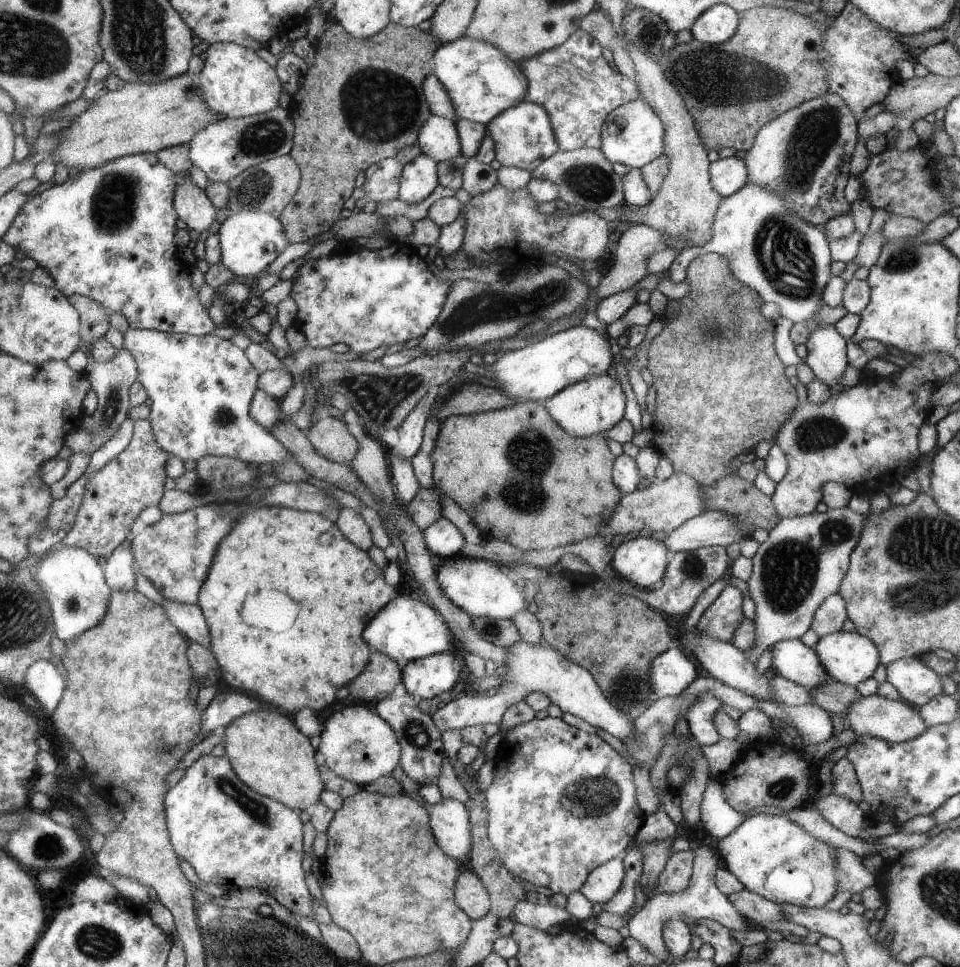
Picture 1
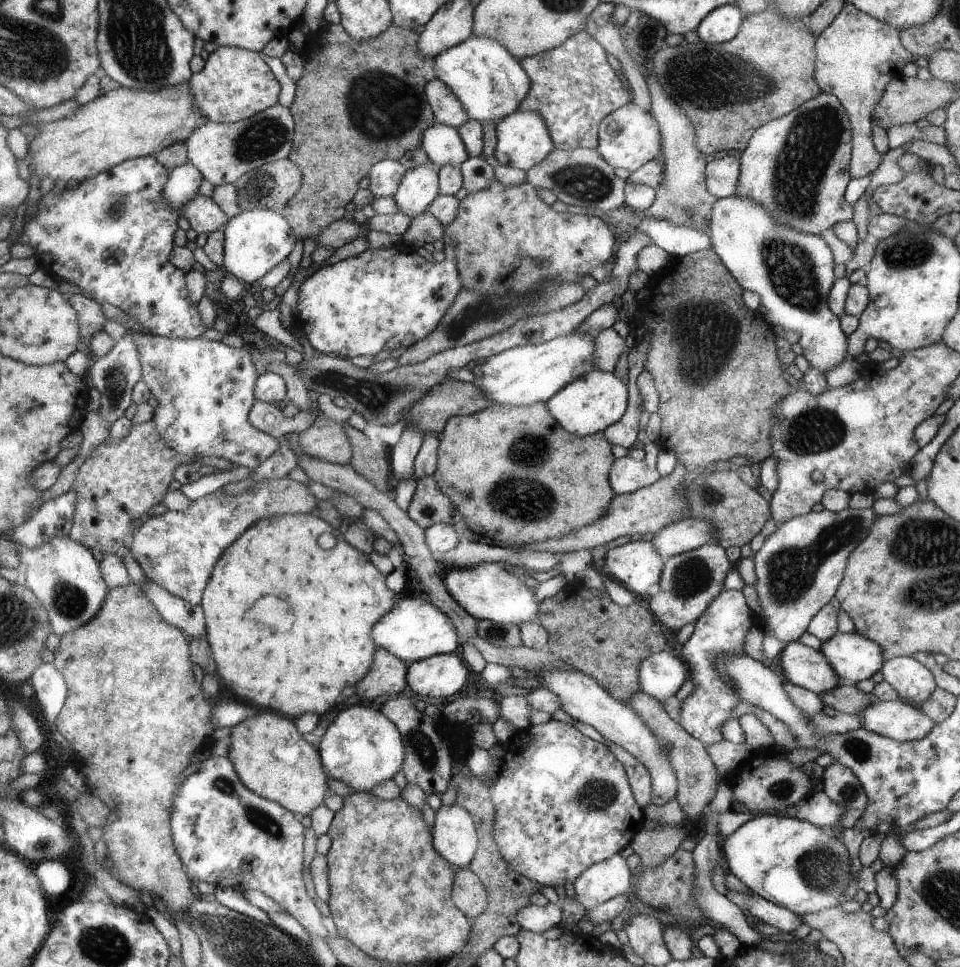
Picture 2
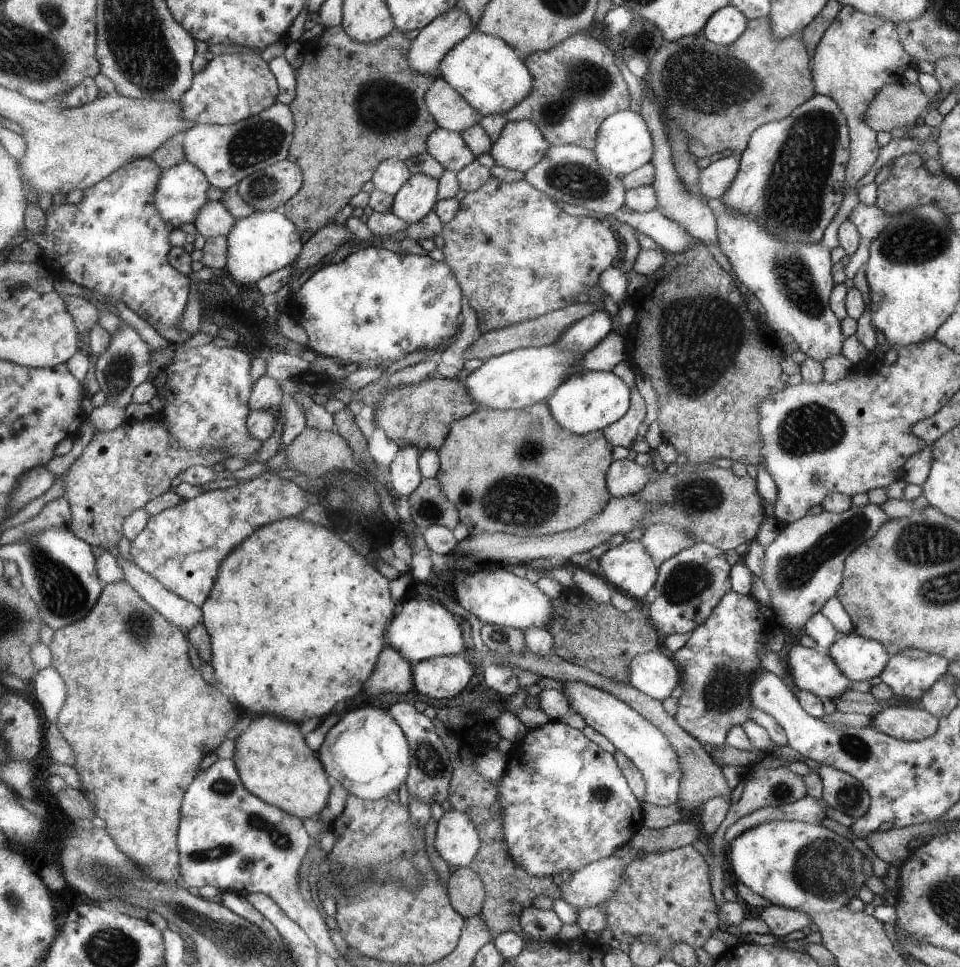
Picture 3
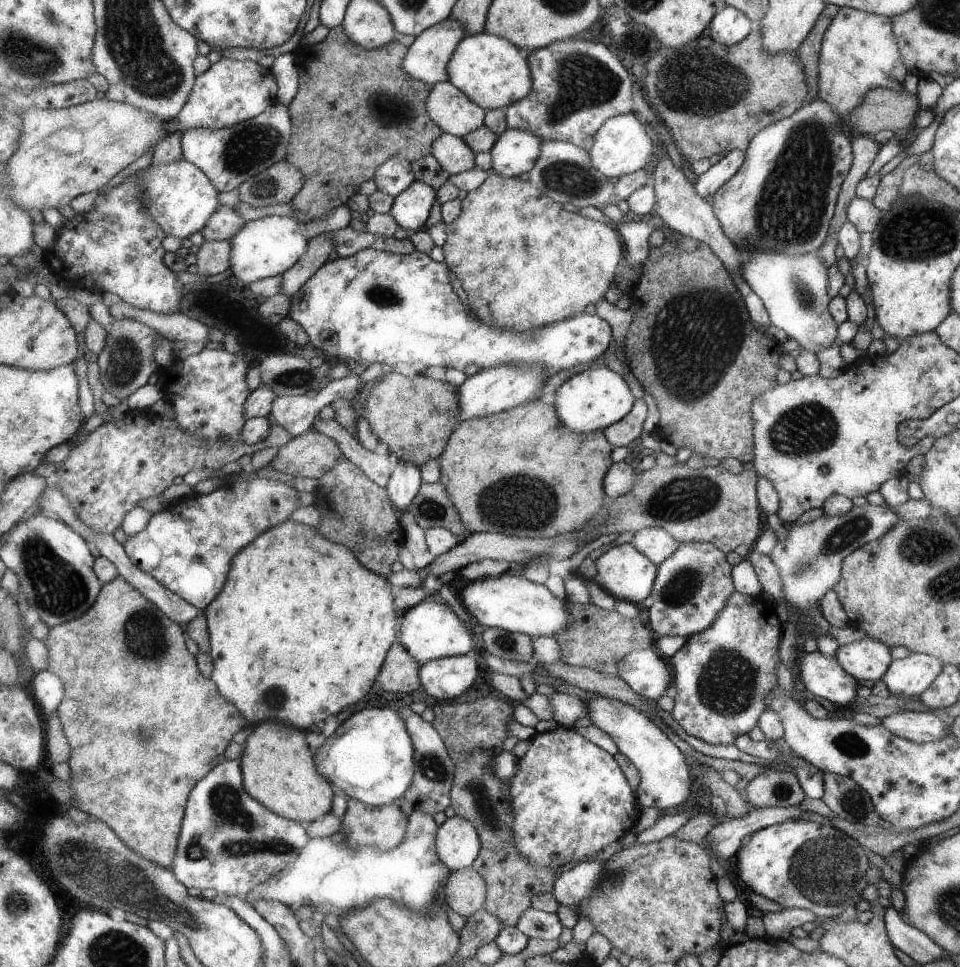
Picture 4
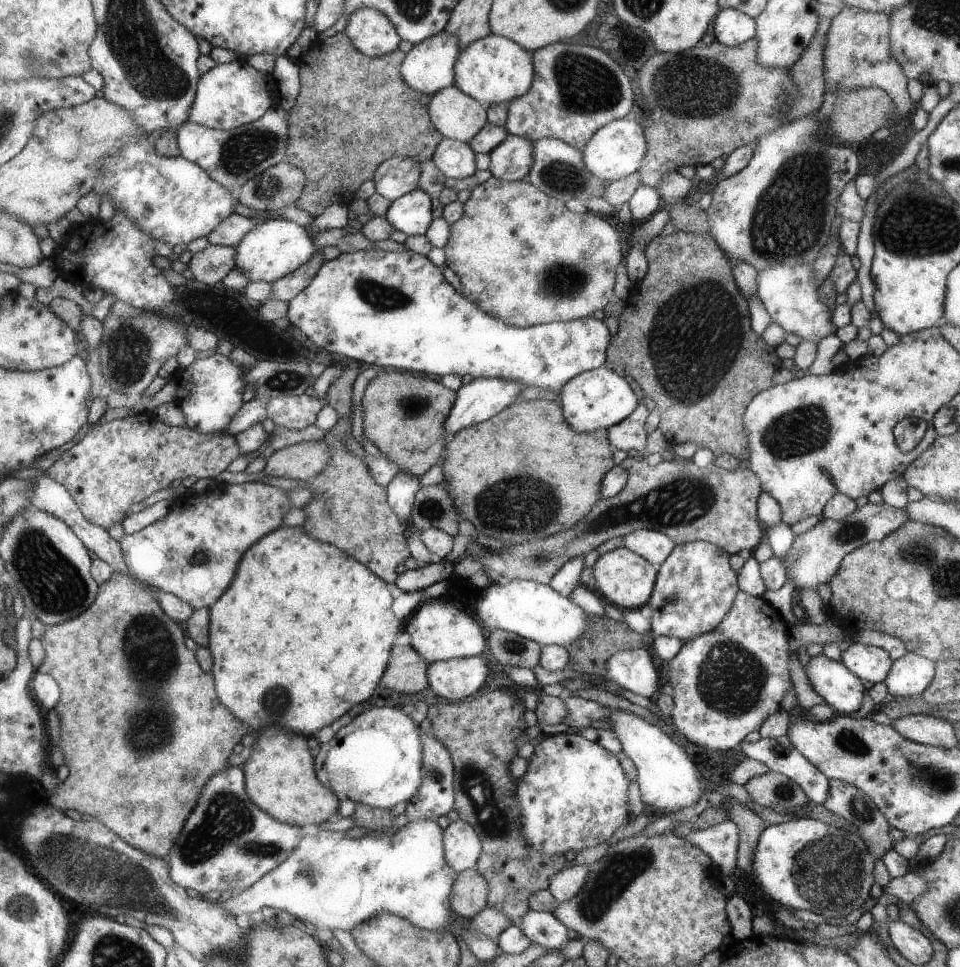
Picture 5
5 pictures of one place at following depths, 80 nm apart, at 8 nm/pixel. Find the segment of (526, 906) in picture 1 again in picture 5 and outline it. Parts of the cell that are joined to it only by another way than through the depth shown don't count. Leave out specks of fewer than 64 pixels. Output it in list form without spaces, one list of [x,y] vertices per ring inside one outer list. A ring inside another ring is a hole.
[[[528,910],[515,925],[531,940],[531,943],[548,951],[559,950],[569,940],[565,926],[551,913]]]

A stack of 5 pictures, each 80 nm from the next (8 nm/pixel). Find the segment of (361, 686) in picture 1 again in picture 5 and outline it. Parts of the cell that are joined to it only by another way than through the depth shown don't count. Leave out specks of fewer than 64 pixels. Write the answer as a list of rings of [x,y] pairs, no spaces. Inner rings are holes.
[[[412,644],[395,646],[387,674],[381,680],[381,687],[411,694],[430,688],[430,663],[415,650]]]

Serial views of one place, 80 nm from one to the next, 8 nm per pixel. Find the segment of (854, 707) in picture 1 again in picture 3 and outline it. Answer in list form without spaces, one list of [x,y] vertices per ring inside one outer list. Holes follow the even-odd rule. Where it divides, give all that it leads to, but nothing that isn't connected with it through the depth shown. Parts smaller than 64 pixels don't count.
[[[889,705],[869,716],[875,730],[902,741],[920,741],[939,728],[939,719],[915,705]]]

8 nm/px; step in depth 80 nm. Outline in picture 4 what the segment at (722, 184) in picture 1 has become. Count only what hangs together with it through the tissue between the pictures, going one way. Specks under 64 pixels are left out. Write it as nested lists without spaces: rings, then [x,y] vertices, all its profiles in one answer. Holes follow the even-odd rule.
[[[733,149],[718,162],[707,168],[705,172],[692,177],[695,194],[701,198],[711,198],[712,194],[740,169],[743,159],[744,151]]]

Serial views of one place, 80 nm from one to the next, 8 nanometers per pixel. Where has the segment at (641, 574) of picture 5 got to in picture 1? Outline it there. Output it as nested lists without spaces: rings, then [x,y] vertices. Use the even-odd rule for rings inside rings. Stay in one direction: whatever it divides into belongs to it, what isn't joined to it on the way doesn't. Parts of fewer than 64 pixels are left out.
[[[649,535],[623,541],[613,549],[610,566],[614,574],[639,588],[661,580],[671,552],[663,541],[657,542]]]

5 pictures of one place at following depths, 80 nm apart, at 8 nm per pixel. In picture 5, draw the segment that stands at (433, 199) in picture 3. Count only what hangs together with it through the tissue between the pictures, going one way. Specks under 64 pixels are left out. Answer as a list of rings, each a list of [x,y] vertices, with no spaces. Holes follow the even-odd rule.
[[[417,188],[392,202],[387,220],[407,237],[425,236],[433,224],[433,198]]]

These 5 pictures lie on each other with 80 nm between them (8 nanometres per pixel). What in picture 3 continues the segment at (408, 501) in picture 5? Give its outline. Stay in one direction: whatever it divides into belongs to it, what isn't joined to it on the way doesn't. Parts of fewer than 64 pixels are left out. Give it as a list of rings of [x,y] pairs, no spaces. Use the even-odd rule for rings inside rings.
[[[407,443],[398,449],[390,464],[390,480],[388,488],[394,499],[409,497],[421,484],[421,470],[419,470],[420,450],[416,444]]]

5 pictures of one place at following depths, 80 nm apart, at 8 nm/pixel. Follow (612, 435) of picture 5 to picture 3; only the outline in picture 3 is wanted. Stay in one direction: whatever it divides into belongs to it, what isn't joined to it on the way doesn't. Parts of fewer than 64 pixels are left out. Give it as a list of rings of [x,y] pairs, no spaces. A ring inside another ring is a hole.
[[[632,387],[630,394],[629,410],[623,417],[603,429],[604,438],[612,443],[612,446],[623,446],[628,449],[632,446],[635,436],[640,432],[639,424],[645,416],[645,404],[637,389]]]

